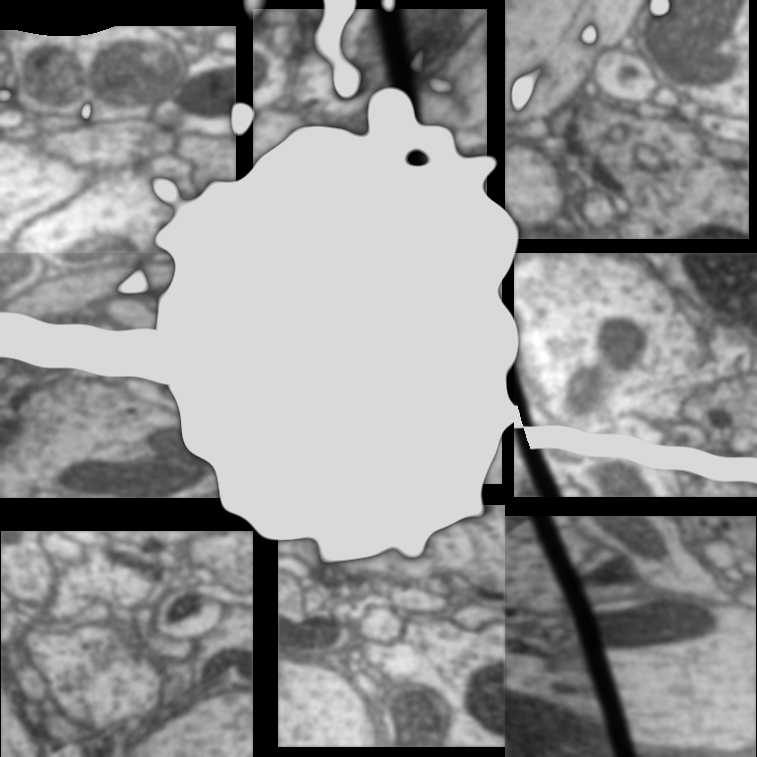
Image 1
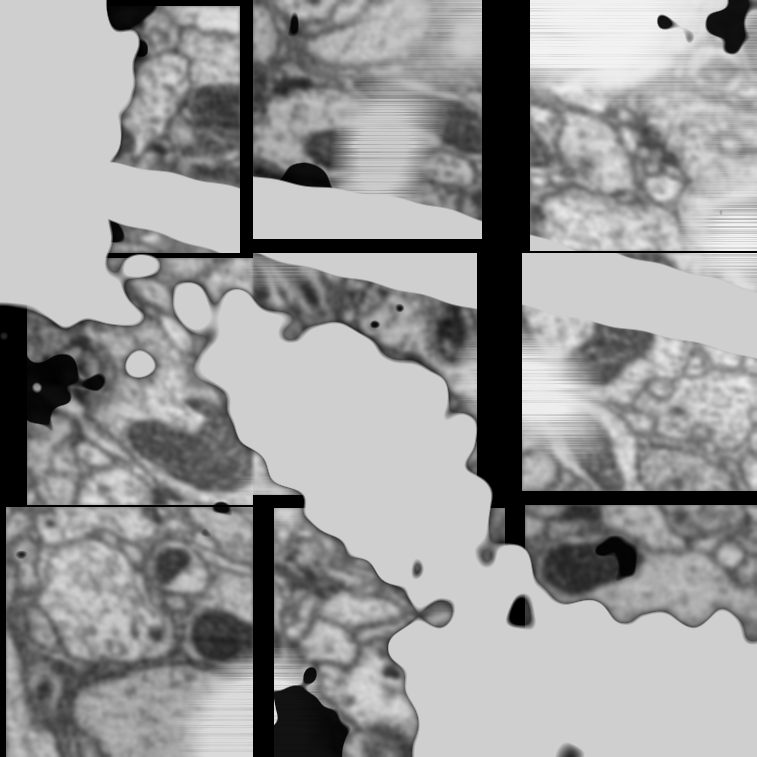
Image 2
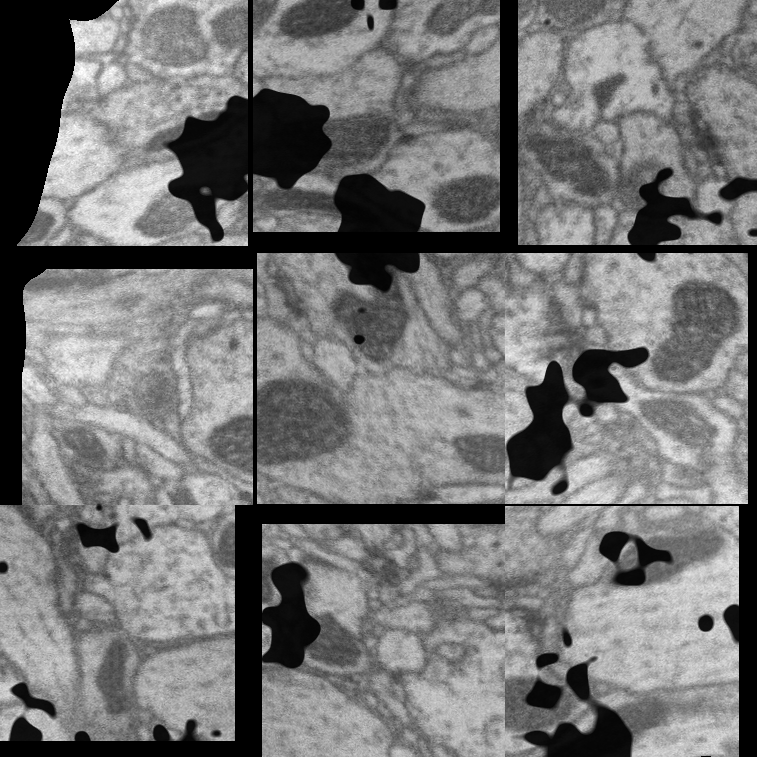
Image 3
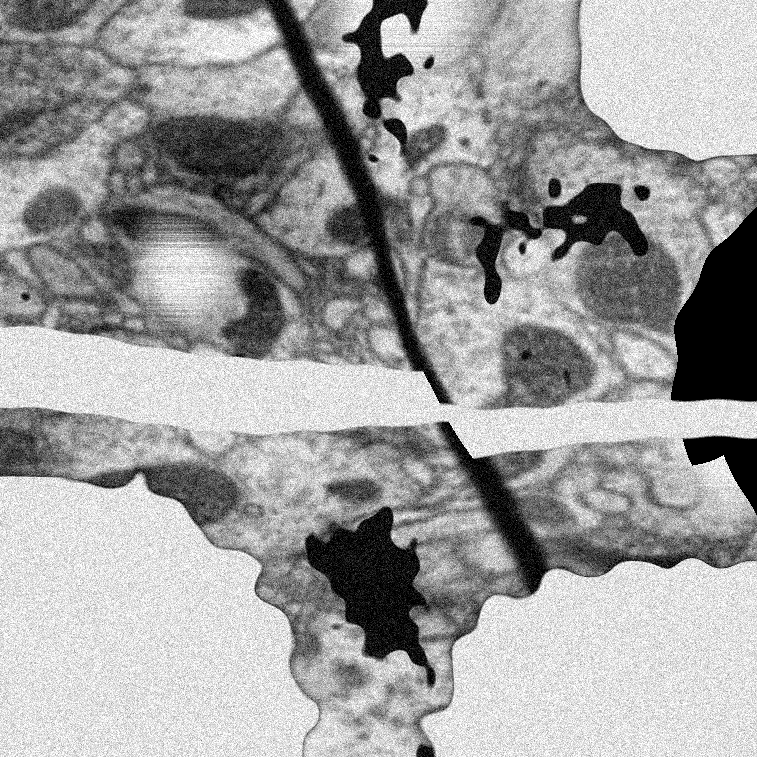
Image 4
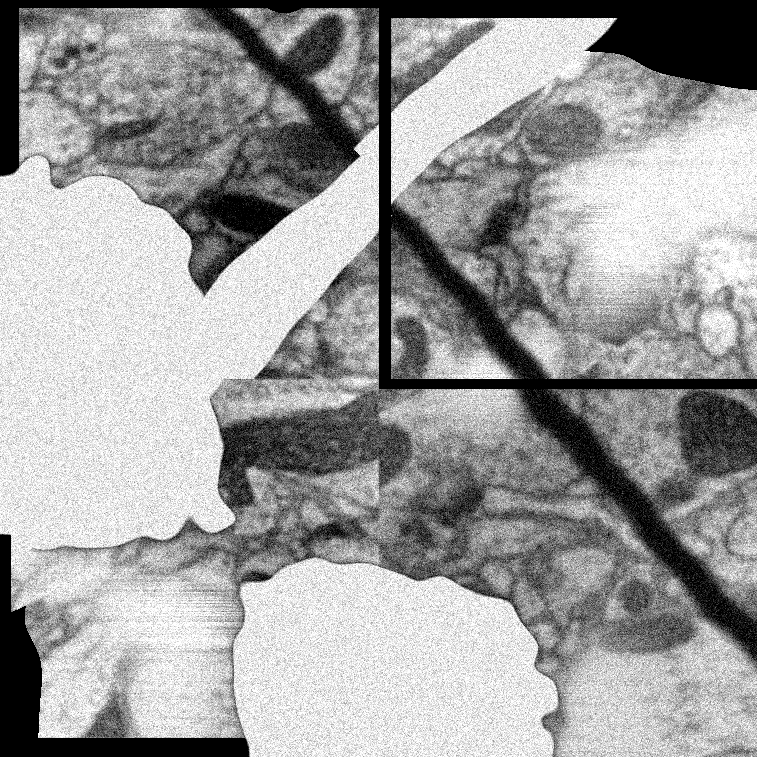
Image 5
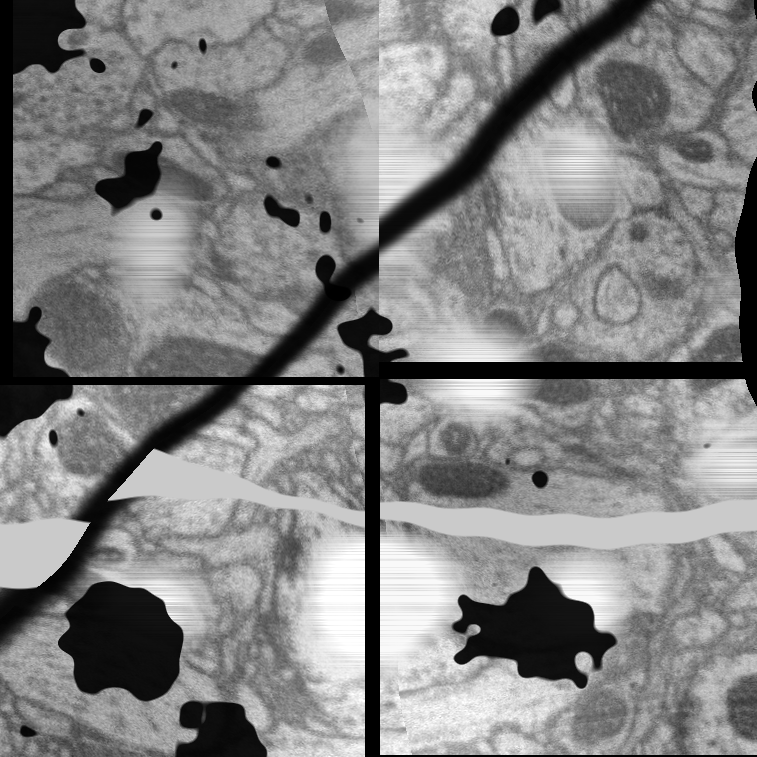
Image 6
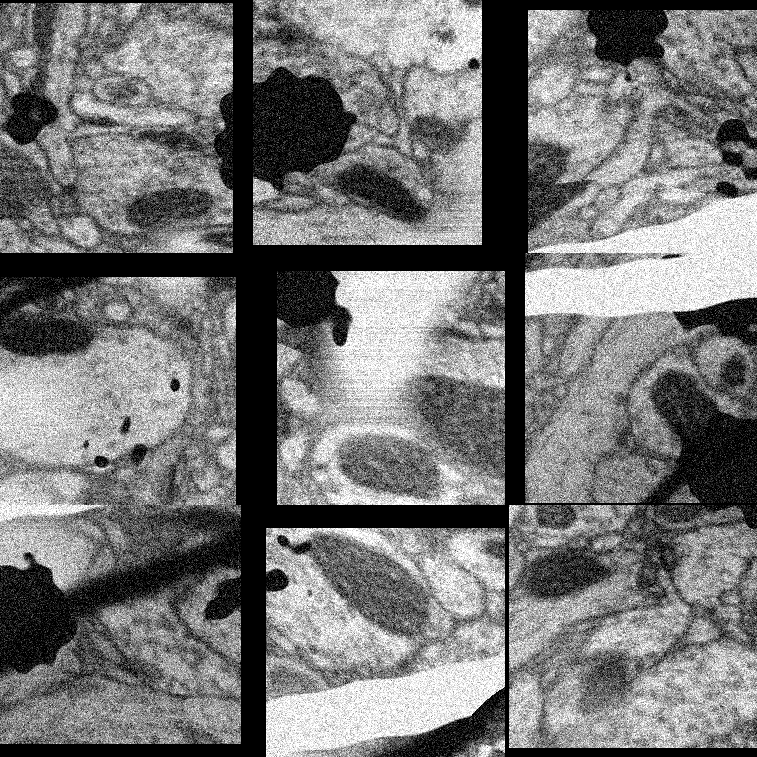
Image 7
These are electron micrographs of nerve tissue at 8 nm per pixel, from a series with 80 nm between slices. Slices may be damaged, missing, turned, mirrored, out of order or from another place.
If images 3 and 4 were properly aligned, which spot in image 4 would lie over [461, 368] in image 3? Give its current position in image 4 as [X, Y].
[335, 357]

